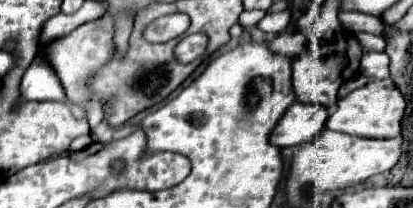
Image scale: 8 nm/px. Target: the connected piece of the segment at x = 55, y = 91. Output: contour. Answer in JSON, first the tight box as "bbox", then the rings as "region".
{"bbox":[20,47,84,117],"region":[[[40,47],[36,59],[30,63],[30,67],[22,77],[22,83],[20,83],[22,99],[24,101],[44,101],[44,99],[60,101],[60,103],[66,103],[76,117],[82,117],[84,115],[82,109],[66,99],[66,93],[62,91],[60,85],[62,83],[58,83],[54,71],[50,71],[50,67],[42,63],[42,47]]]}

